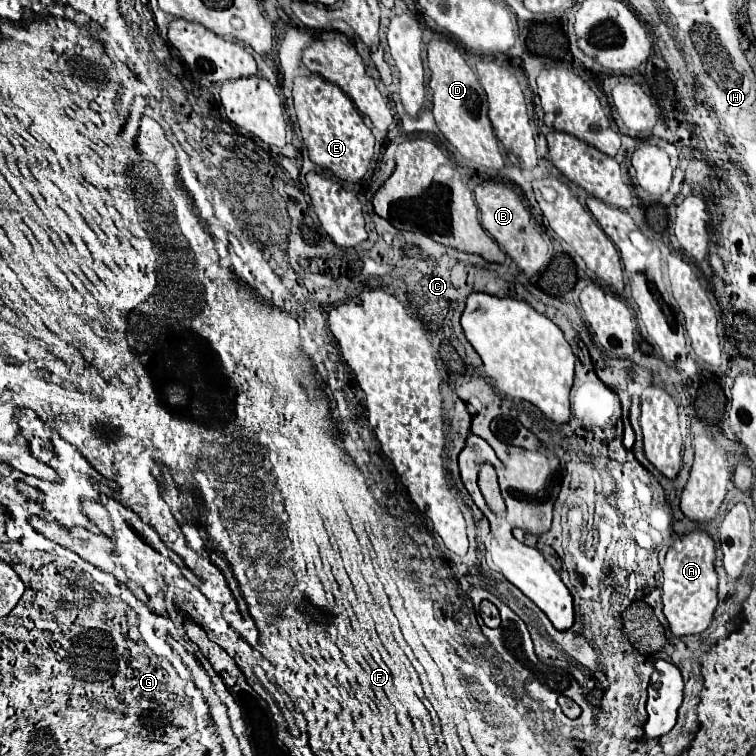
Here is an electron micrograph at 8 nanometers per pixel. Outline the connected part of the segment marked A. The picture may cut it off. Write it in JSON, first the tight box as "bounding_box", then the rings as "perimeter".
{"bounding_box":[662,531,718,637],"perimeter":[[[692,531],[680,539],[674,541],[674,545],[666,553],[666,561],[662,565],[662,605],[664,605],[664,617],[668,619],[670,631],[676,637],[702,633],[712,617],[714,609],[718,605],[716,585],[718,577],[714,571],[714,557],[716,547],[708,533],[704,531]]]}

